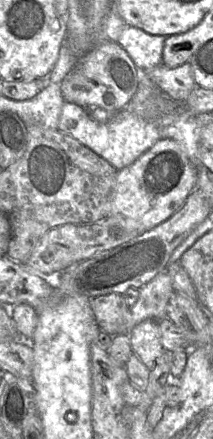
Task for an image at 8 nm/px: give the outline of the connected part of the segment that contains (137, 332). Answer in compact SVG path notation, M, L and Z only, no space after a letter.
M145 320L133 327L128 334L132 351L141 362L152 369L157 359L165 352L160 342L156 320Z

